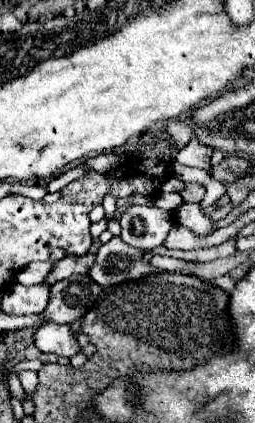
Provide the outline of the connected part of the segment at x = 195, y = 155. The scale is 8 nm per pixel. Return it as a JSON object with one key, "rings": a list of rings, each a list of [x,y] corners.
{"rings":[[[193,138],[185,148],[177,150],[175,160],[183,166],[193,166],[193,168],[201,168],[201,170],[209,170],[211,164],[211,154],[213,150],[209,146],[203,146],[197,138]]]}

